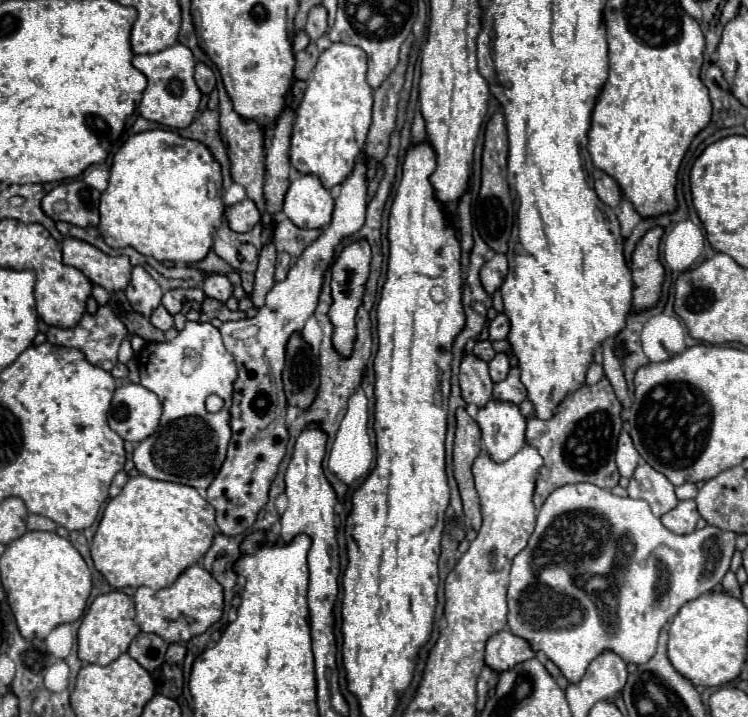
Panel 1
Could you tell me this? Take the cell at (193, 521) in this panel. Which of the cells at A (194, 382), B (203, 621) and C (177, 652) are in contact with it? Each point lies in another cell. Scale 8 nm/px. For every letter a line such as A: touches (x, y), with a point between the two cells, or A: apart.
A: touches (170, 481)
B: touches (168, 585)
C: apart

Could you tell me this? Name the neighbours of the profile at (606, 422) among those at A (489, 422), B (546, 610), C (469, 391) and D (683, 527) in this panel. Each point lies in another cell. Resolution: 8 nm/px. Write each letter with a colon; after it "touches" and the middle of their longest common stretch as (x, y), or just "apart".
A: touches (525, 430)
B: touches (574, 483)
C: apart
D: apart

